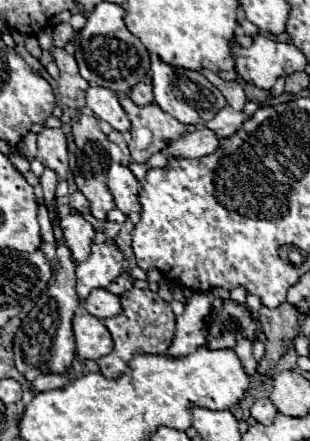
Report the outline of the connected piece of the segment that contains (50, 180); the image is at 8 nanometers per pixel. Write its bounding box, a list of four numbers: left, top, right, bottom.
[42,170,58,210]

